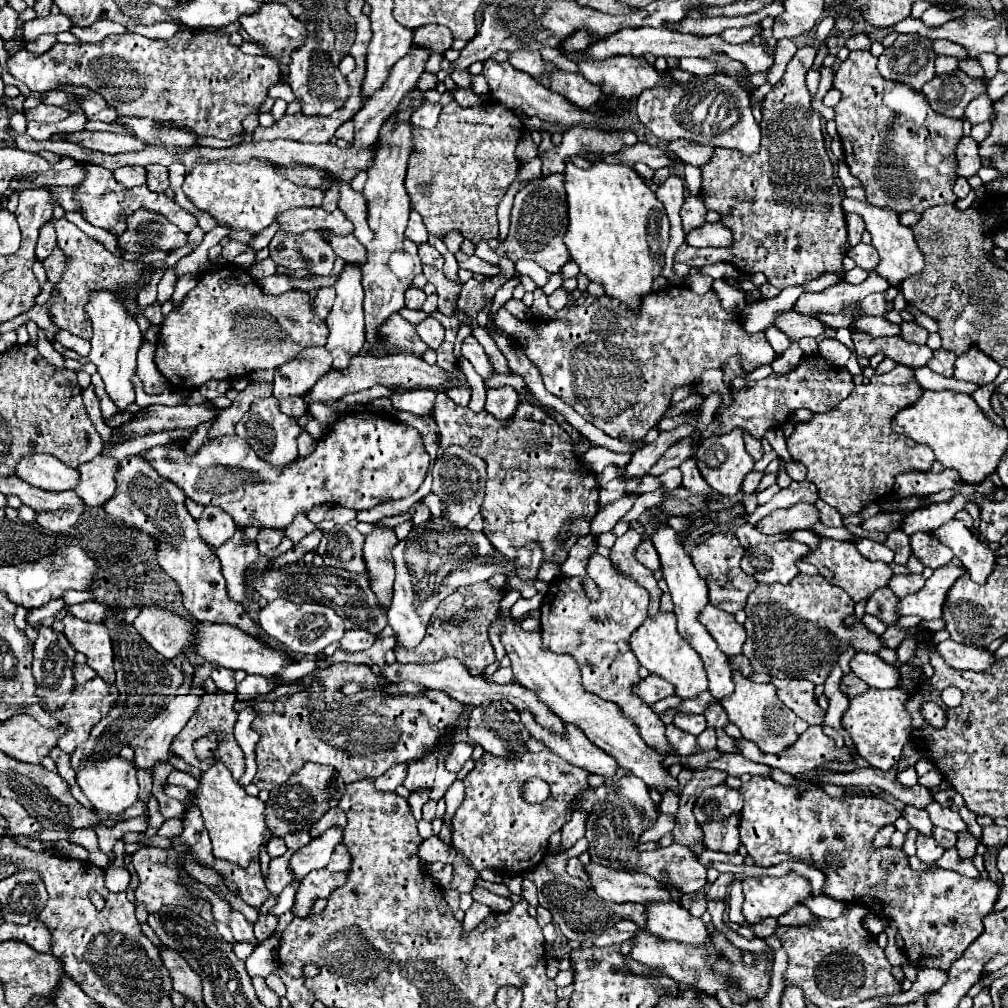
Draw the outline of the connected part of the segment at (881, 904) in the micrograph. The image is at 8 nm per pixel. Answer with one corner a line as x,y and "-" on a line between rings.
753,776
739,788
745,806
741,812
741,842
757,866
773,866
783,860
801,860
827,874
823,892
835,900
857,902
869,906
875,914
891,918
899,926
899,934
905,940
905,954
915,968
941,968
947,970
957,960
965,946
975,942
983,932
983,918
993,912
999,898
999,884
991,878
967,878
951,870
917,872
907,864
903,852
887,848
873,848
877,830
895,822
901,814
895,806
877,796
855,796
835,800
823,790
801,792
793,786
783,786
771,778

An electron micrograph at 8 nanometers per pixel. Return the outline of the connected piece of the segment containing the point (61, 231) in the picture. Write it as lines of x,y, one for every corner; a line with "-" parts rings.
61,218
61,220
53,220
55,222
55,230
57,230
57,246
69,256
69,268
63,274
61,282
55,286
59,290
59,298
53,302
49,314
55,326
69,330
71,334
83,338
83,340
91,340
93,328
91,328
91,320
85,312
85,304
89,302
89,296
97,290
117,290
117,298
121,298
123,306
137,316
139,312
149,320
149,324
153,326
161,326
163,322
163,312
161,312
161,304
153,302
147,308
139,308
137,298
131,298
131,290
139,288
139,284
143,284
151,274
153,274
153,266
149,262
139,262
139,260
125,260
121,254
115,254
111,250
107,250
101,242
89,238
85,232
81,232
75,224
71,224
69,220

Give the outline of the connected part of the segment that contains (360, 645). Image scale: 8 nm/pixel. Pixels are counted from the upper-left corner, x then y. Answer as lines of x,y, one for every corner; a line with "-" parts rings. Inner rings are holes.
347,630
345,638
339,642
341,650
367,650
375,642
375,634
367,630

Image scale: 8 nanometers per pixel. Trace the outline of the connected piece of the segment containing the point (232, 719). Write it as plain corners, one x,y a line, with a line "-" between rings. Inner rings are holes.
205,694
201,706
189,718
187,726
171,744
173,754
181,756
189,766
197,766
197,758
193,754
193,742
207,734
209,730
219,732
223,736
233,734
233,726
237,722
237,710
233,708
235,694

